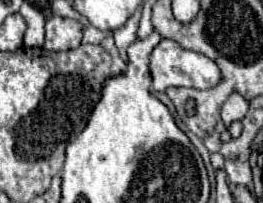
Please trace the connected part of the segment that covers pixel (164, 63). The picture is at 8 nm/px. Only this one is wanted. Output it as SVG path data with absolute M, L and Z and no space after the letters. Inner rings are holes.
M162 39L154 47L150 73L156 91L166 91L168 87L210 89L220 81L220 69L212 59L180 47L172 39Z

